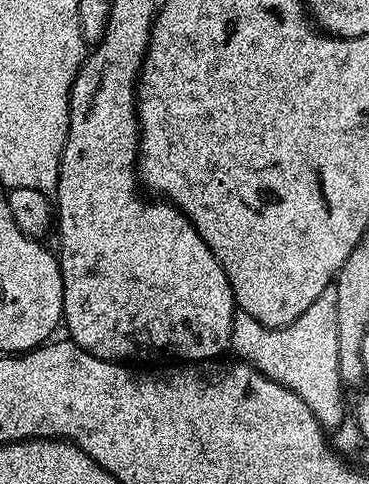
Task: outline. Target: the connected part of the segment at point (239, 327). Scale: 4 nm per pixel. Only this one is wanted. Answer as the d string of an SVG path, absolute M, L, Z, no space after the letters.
M334 284L325 287L309 311L305 311L293 323L289 323L280 329L271 329L268 325L257 323L257 319L250 317L248 313L236 312L233 319L233 335L231 336L231 349L238 360L246 361L258 371L264 373L269 379L289 387L301 399L305 399L305 407L313 411L313 415L319 420L319 425L324 431L339 429L343 425L343 390L338 373L337 357L337 291Z

